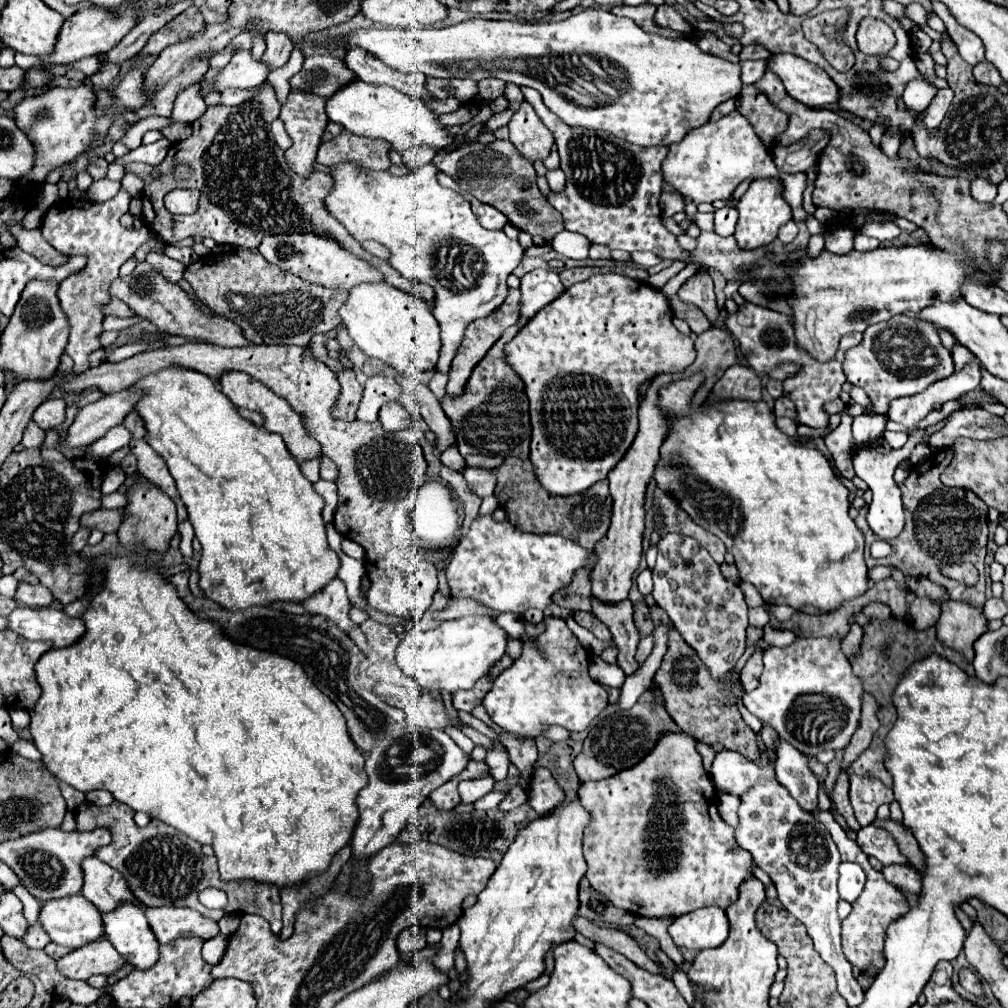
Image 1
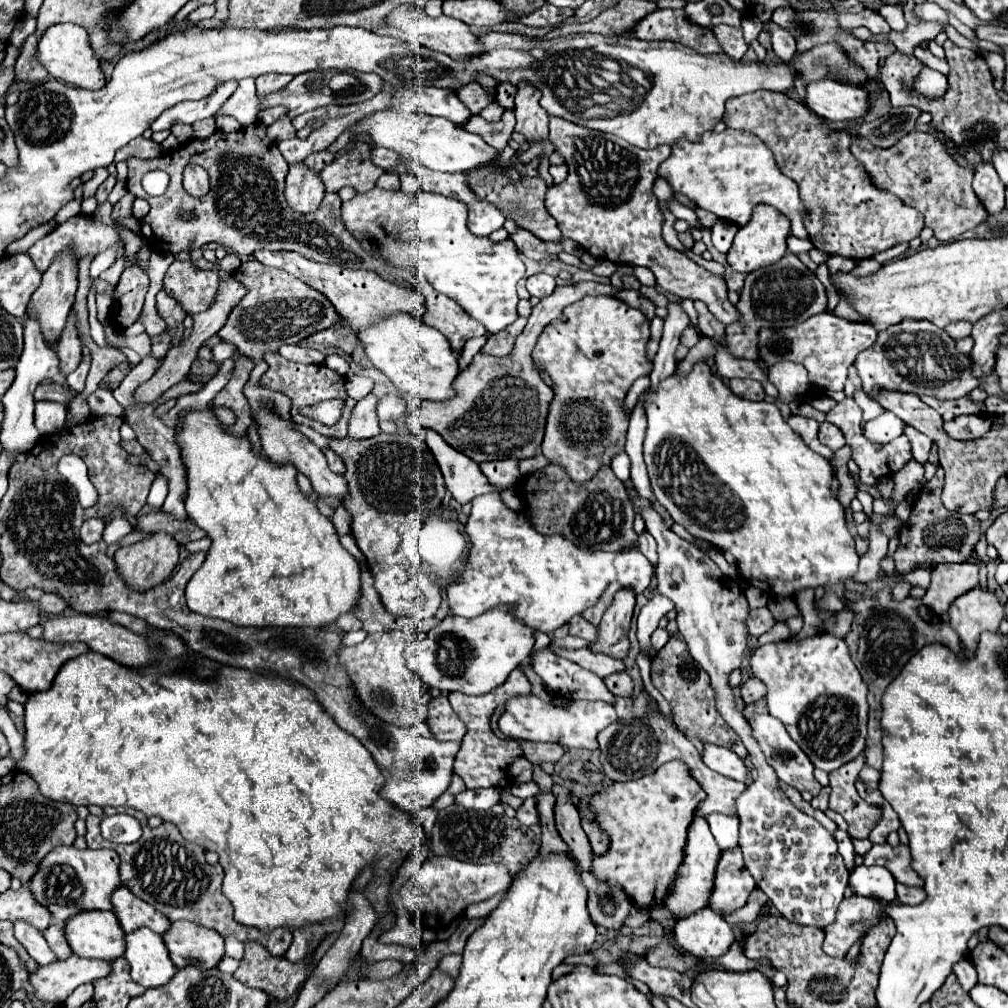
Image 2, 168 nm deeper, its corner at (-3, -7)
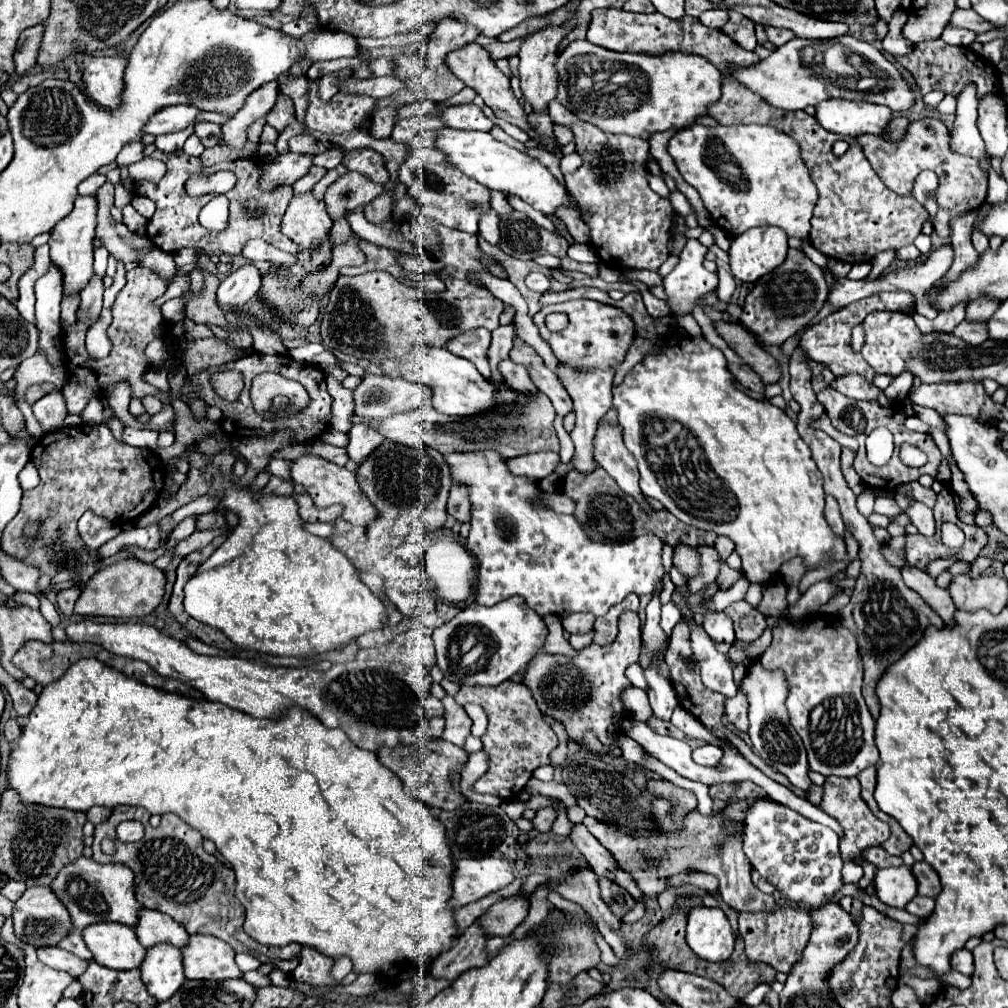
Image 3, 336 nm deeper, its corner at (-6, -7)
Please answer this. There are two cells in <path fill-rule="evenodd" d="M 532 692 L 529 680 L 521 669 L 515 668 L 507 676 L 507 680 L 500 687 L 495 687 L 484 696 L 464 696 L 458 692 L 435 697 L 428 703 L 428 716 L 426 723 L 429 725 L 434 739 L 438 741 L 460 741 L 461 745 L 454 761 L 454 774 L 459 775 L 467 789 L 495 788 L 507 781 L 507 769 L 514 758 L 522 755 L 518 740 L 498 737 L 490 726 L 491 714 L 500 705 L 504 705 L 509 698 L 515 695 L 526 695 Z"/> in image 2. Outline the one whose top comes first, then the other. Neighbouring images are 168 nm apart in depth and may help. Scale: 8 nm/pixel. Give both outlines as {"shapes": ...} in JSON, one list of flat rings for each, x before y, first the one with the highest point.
{"shapes":[[[515,668,500,687,495,687,484,696,464,696,458,692,448,694,453,712,468,729,454,761,454,774,463,779,467,789,495,788,507,781,509,776,507,769,514,758,522,755,522,750,518,740,495,735,489,718,491,718,493,710,504,705,509,698,514,698,515,695,526,695,530,692,532,692,532,687,529,680,521,669]],[[445,694,435,697,428,703,428,716,426,720,434,739,438,741,460,741,466,735,468,729,463,721,458,719,449,704,448,696]]]}

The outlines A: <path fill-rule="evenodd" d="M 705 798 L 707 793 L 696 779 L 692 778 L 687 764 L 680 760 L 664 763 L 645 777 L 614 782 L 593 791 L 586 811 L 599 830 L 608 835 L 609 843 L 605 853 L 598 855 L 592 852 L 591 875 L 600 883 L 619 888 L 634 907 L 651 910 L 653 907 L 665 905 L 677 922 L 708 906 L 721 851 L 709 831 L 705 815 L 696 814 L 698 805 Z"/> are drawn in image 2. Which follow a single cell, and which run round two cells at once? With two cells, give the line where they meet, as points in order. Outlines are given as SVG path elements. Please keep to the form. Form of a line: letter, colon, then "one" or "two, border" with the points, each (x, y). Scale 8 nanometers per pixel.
A: two, border (697, 815), (692, 819), (688, 827), (684, 857), (678, 874), (664, 900), (664, 904)

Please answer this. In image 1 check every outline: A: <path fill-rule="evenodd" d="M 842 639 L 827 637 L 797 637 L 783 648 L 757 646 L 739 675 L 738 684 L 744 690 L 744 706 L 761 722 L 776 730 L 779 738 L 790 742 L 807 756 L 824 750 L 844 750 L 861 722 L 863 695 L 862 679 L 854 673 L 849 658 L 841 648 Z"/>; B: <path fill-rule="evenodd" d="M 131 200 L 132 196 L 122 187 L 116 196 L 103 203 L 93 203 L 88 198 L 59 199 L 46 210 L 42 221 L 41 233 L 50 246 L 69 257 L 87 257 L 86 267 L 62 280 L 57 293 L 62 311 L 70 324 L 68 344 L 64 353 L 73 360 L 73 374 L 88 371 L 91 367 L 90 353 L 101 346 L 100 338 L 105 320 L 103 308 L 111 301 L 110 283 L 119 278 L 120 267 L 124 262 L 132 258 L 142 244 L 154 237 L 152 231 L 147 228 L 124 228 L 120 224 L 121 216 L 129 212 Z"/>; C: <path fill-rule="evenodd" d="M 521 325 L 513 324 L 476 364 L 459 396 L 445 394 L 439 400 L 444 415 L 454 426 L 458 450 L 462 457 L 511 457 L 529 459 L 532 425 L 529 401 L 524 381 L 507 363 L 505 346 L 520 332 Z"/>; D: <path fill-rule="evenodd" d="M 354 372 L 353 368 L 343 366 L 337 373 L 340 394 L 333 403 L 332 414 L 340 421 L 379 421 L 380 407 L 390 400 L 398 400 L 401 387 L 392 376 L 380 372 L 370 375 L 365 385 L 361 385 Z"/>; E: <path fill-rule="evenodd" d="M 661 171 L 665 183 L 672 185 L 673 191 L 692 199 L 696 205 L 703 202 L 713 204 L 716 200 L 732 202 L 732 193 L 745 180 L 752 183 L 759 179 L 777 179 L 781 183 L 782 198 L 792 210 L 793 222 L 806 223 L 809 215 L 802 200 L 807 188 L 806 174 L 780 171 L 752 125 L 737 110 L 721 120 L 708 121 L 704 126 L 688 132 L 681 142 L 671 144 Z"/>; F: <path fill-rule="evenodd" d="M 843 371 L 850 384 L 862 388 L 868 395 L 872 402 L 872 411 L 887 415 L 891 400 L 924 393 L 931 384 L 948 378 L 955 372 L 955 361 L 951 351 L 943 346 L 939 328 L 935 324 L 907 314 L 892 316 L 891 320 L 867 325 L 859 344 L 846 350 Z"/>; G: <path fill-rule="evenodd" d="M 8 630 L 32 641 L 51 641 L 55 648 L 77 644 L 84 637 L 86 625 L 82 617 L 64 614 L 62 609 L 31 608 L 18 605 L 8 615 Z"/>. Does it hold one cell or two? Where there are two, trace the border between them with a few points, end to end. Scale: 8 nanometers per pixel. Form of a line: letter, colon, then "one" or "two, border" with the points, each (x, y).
A: two, border (763, 648), (762, 668), (758, 685), (749, 692), (744, 693)
B: one
C: one
D: two, border (363, 385), (360, 401), (355, 412), (357, 419)
E: one
F: one
G: one

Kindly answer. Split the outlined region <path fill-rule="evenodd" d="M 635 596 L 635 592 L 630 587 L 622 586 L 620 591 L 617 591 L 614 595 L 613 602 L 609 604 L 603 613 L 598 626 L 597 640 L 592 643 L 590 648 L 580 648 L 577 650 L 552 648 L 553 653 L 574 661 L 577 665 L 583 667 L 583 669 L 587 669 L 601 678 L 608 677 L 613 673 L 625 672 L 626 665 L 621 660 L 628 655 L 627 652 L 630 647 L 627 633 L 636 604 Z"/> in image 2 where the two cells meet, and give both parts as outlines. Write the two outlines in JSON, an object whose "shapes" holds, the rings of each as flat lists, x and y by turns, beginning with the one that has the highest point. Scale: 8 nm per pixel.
{"shapes":[[[622,586,617,591,599,622,597,640,590,646,593,652,609,655,617,660,628,655,630,641,627,633,636,604,635,596,630,587]],[[552,648,553,653,563,656,587,669,598,677,604,678,618,673,625,672,625,664,621,660,617,660,603,653,593,652,591,648,580,648,577,650]]]}

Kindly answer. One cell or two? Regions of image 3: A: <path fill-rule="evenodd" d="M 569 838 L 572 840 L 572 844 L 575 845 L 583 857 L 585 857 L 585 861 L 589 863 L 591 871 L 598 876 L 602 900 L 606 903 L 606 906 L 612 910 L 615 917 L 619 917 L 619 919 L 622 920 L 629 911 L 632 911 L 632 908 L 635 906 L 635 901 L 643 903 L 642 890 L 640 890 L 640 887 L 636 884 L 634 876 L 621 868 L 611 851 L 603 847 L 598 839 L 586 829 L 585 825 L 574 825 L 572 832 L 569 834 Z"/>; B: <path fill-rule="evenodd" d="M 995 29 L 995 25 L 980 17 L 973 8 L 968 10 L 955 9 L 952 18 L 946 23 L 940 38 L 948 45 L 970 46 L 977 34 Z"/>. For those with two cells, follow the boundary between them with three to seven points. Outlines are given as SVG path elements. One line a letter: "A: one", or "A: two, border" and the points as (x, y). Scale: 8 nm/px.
A: two, border (599, 878), (607, 877), (615, 881), (635, 900)
B: two, border (949, 21), (955, 26), (968, 28), (977, 33)

